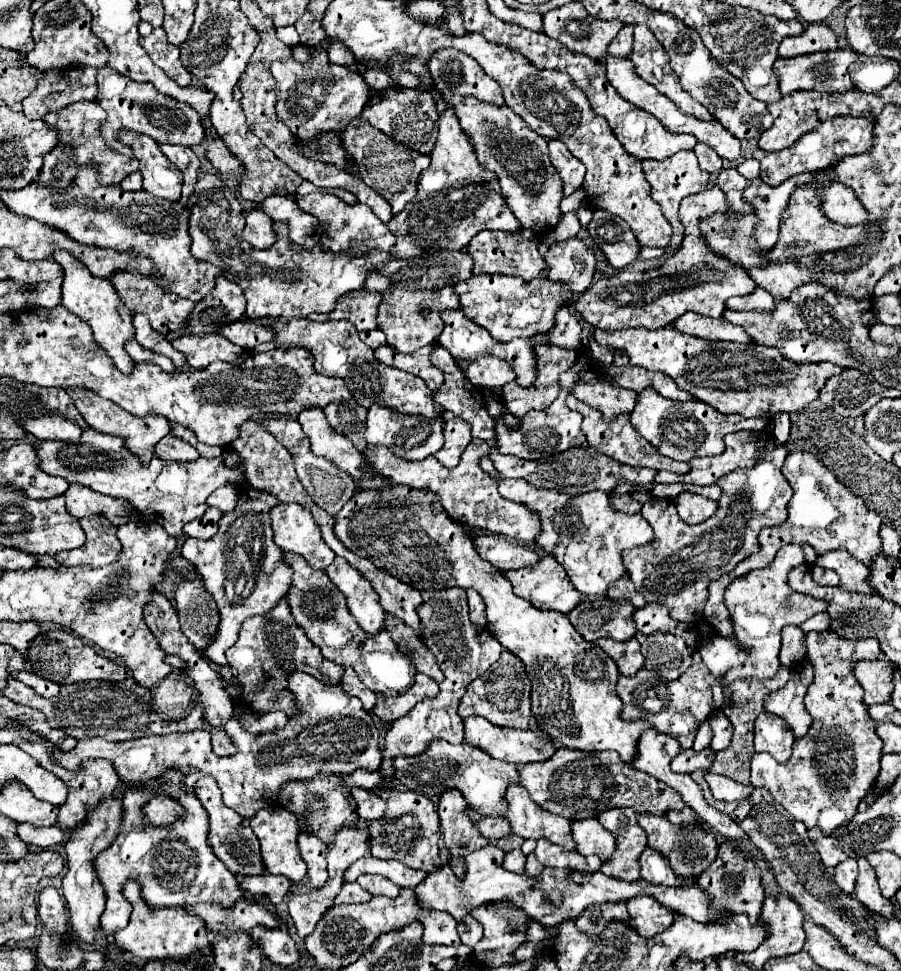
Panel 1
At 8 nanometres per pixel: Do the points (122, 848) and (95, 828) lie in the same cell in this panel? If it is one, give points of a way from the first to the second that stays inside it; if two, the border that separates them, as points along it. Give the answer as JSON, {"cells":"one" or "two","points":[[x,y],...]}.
{"cells":"two","points":[[101,882],[94,862],[101,851],[106,851],[111,847],[119,836],[120,830],[122,830],[122,820],[124,817],[122,800]]}

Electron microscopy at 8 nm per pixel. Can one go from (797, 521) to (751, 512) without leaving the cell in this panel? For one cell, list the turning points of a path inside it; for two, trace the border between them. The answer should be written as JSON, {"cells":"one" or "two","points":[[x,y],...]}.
{"cells":"two","points":[[755,553],[759,552],[760,549],[759,533],[765,527],[779,526],[787,520],[788,504],[791,497],[793,497],[793,488],[785,479]]}

